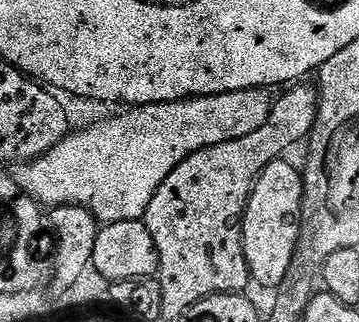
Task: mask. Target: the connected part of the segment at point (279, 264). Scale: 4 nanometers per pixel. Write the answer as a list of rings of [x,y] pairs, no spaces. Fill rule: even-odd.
[[[279,157],[267,165],[264,173],[260,173],[241,218],[242,248],[248,261],[251,280],[270,289],[278,288],[280,281],[284,281],[284,273],[288,273],[293,254],[296,253],[302,225],[302,172],[288,160]]]

